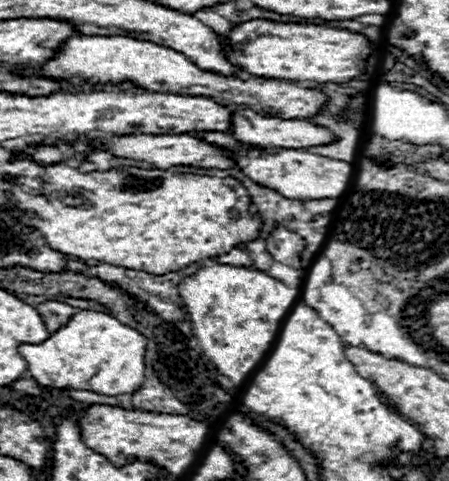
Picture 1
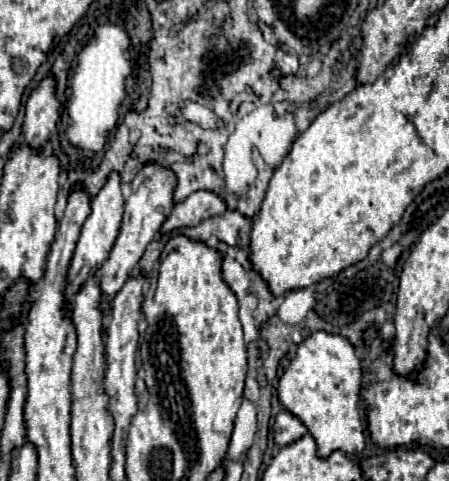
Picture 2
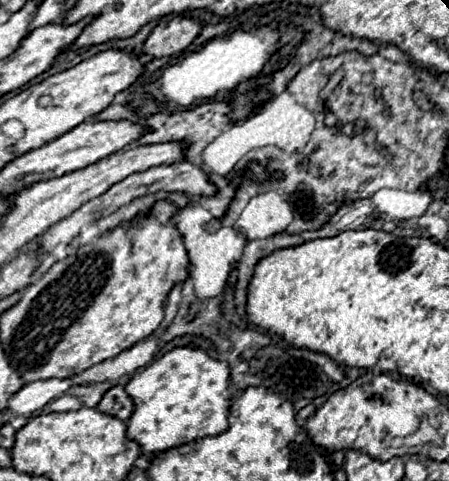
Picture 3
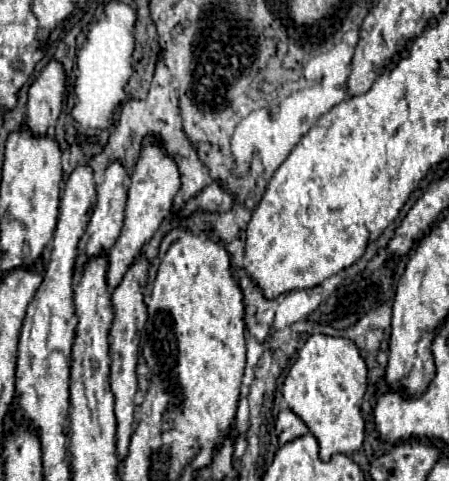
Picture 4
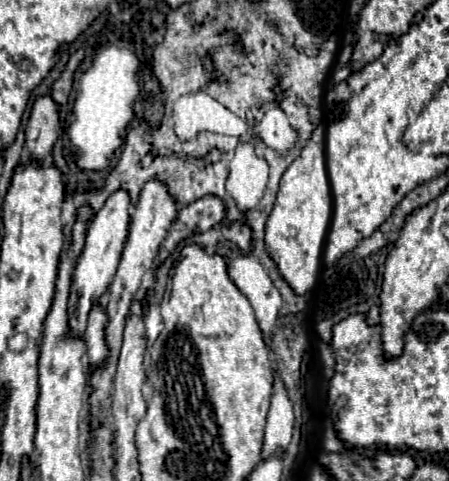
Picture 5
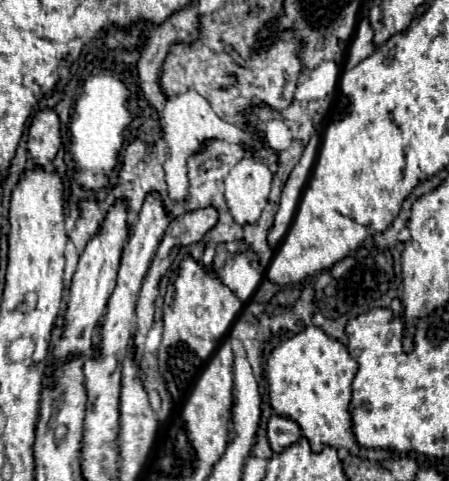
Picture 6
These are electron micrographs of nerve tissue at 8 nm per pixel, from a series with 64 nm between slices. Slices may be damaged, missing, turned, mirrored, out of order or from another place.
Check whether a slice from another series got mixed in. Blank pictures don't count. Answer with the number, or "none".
none

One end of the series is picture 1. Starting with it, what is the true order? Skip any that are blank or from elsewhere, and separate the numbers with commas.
1, 4, 2, 5, 6, 3

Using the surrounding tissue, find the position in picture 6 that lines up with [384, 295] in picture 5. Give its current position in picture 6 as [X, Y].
[402, 296]

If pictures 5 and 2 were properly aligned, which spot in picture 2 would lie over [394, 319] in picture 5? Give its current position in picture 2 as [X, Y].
[411, 321]

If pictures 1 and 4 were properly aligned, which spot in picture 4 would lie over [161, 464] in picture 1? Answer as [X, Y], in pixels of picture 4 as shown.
[438, 329]

